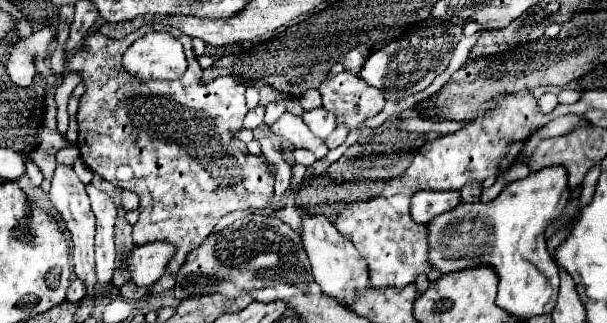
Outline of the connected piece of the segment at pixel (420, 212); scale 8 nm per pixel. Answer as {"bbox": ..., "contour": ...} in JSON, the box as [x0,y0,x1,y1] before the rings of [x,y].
{"bbox":[411,190,461,224],"contour":[[[421,190],[411,198],[411,218],[417,224],[427,224],[433,216],[439,216],[447,210],[453,210],[461,202],[459,192],[435,192]]]}

